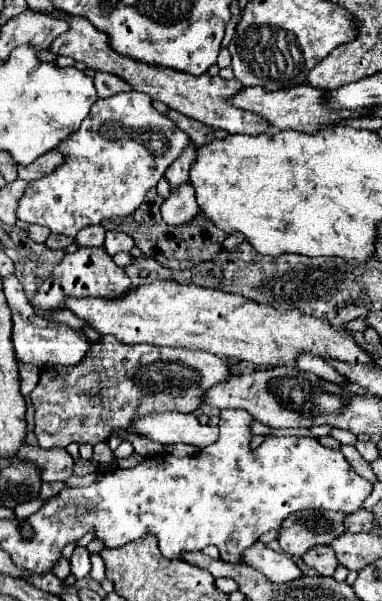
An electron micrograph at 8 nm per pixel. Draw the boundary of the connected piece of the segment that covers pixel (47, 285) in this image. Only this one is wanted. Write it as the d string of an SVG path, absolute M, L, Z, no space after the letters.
M81 247L73 255L65 255L63 261L51 271L51 275L43 281L37 295L31 299L31 307L43 309L43 311L55 311L65 309L65 297L103 297L103 299L117 299L123 297L131 289L131 281L125 275L121 267L115 265L115 261L109 257L109 253L103 247Z

